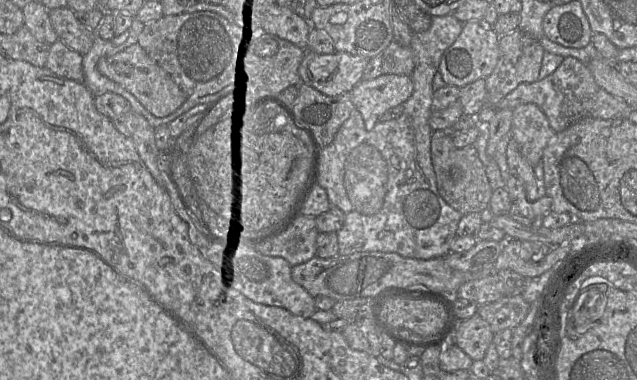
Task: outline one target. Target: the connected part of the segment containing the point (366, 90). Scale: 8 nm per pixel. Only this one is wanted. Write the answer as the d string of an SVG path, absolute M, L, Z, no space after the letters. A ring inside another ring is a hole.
M384 74L361 80L350 92L352 103L371 130L389 109L405 103L414 91L410 75Z

